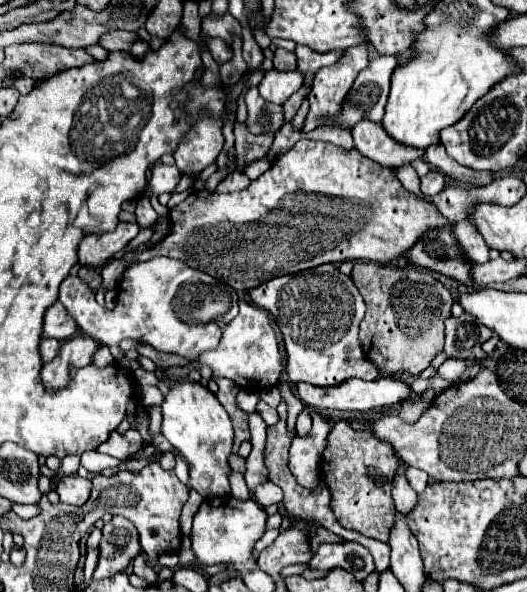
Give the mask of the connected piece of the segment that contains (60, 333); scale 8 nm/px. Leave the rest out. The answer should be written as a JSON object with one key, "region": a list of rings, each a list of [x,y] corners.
{"region":[[[57,301],[51,305],[45,313],[43,321],[43,339],[57,339],[57,341],[67,341],[77,333],[77,323],[73,317],[63,309],[63,305]]]}

